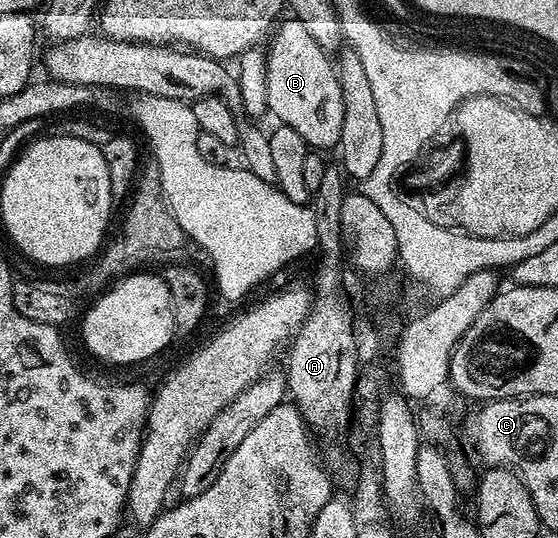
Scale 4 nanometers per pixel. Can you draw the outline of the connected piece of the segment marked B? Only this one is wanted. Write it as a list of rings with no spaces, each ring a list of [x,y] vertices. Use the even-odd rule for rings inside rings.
[[[296,19],[283,21],[272,30],[273,42],[267,45],[265,55],[269,113],[277,116],[280,124],[295,127],[295,131],[303,135],[306,145],[314,150],[333,149],[340,143],[343,128],[343,91],[334,58],[315,41],[303,22]]]

